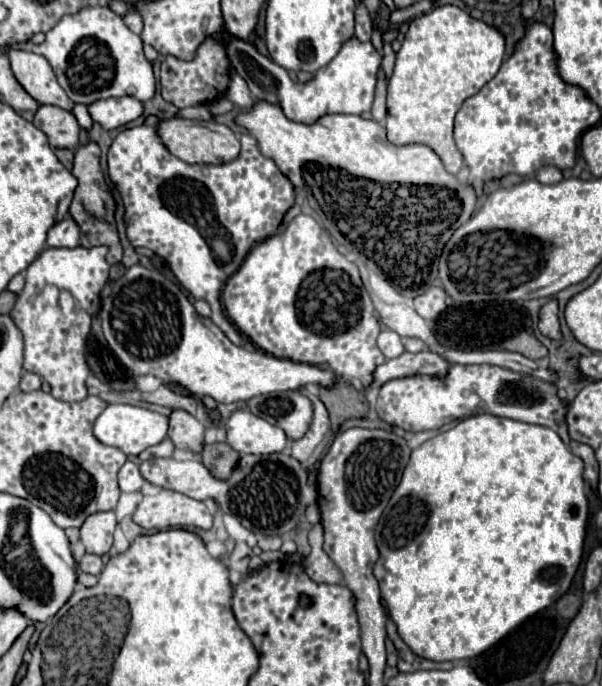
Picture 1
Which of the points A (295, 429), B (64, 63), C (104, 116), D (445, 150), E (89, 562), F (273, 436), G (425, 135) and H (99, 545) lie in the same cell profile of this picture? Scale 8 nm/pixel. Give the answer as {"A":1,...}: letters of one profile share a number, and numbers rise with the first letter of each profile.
{"A":1,"B":2,"C":3,"D":4,"E":5,"F":6,"G":4,"H":7}

